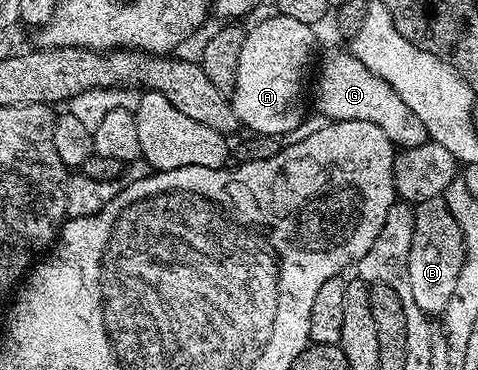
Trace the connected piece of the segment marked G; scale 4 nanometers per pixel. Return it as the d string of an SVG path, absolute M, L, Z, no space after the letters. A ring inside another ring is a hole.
M353 52L330 53L322 61L322 70L317 70L318 86L312 89L312 105L327 122L332 121L363 121L376 123L384 135L399 150L420 147L428 138L424 123L407 107L404 99L396 95L396 91L383 77L378 77L371 69L364 67ZM314 93L314 101L313 101Z

